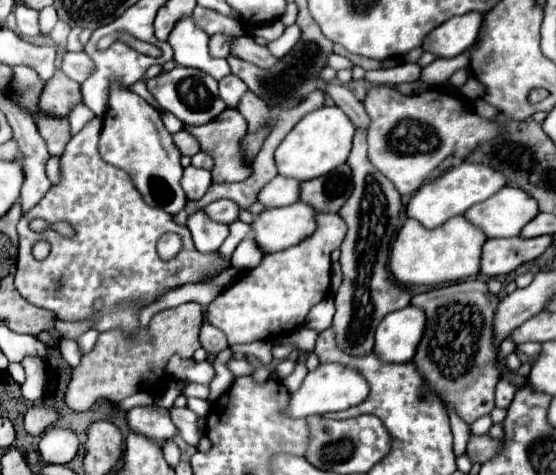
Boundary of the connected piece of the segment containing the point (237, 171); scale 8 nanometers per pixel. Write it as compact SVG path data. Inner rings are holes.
M224 110L214 118L214 122L208 122L204 126L192 126L192 128L186 126L186 130L194 138L198 138L200 148L214 158L214 170L212 170L214 182L240 182L252 174L252 164L244 158L240 148L240 142L246 136L248 128L246 128L246 120L238 110Z

